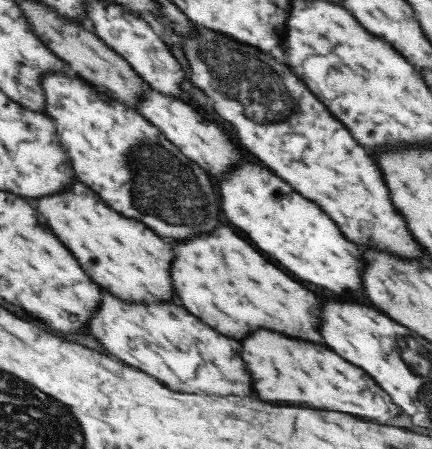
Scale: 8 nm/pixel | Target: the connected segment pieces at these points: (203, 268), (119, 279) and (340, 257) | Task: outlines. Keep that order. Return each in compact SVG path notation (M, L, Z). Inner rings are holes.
M222 226L212 234L194 238L194 242L178 242L176 250L180 250L180 262L176 262L176 292L180 294L182 304L210 326L216 326L222 334L232 338L240 336L240 340L244 340L262 328L272 328L292 338L322 344L318 332L320 300L316 294L272 264L234 228Z
M76 182L68 194L42 198L38 206L52 230L76 250L84 270L106 290L128 302L170 302L176 298L172 280L172 266L176 262L174 244L160 238L144 222L126 218L110 208L88 184Z
M261 161L248 162L231 170L220 186L224 190L224 212L246 232L260 250L268 252L280 264L300 278L322 286L334 294L360 296L364 292L362 272L364 256L354 242L348 242L338 226L306 196L294 190Z

